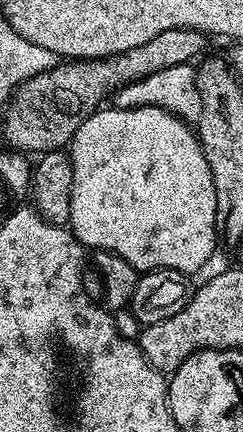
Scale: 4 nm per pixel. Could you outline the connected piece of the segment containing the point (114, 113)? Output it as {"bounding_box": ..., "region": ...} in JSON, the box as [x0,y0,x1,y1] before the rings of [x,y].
{"bounding_box":[67,107,219,276],"region":[[[163,107],[110,109],[96,110],[90,118],[83,120],[83,124],[79,124],[79,128],[73,133],[73,141],[67,150],[75,172],[75,184],[71,188],[71,216],[69,217],[69,226],[73,235],[77,237],[77,241],[82,246],[92,248],[94,251],[106,250],[109,254],[119,256],[123,260],[127,260],[127,264],[131,264],[138,272],[178,270],[190,276],[196,275],[196,270],[201,270],[208,264],[213,249],[219,246],[216,228],[215,180],[211,176],[207,156],[203,152],[200,142],[197,141],[196,133],[191,129],[189,122],[182,121],[176,114],[164,110]]]}

